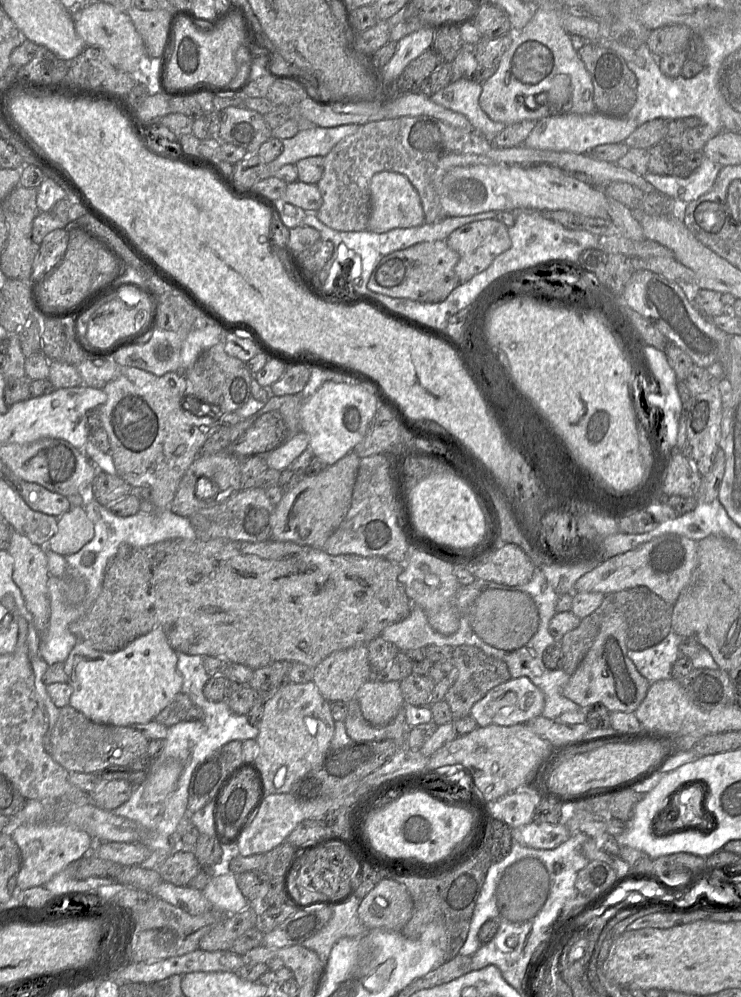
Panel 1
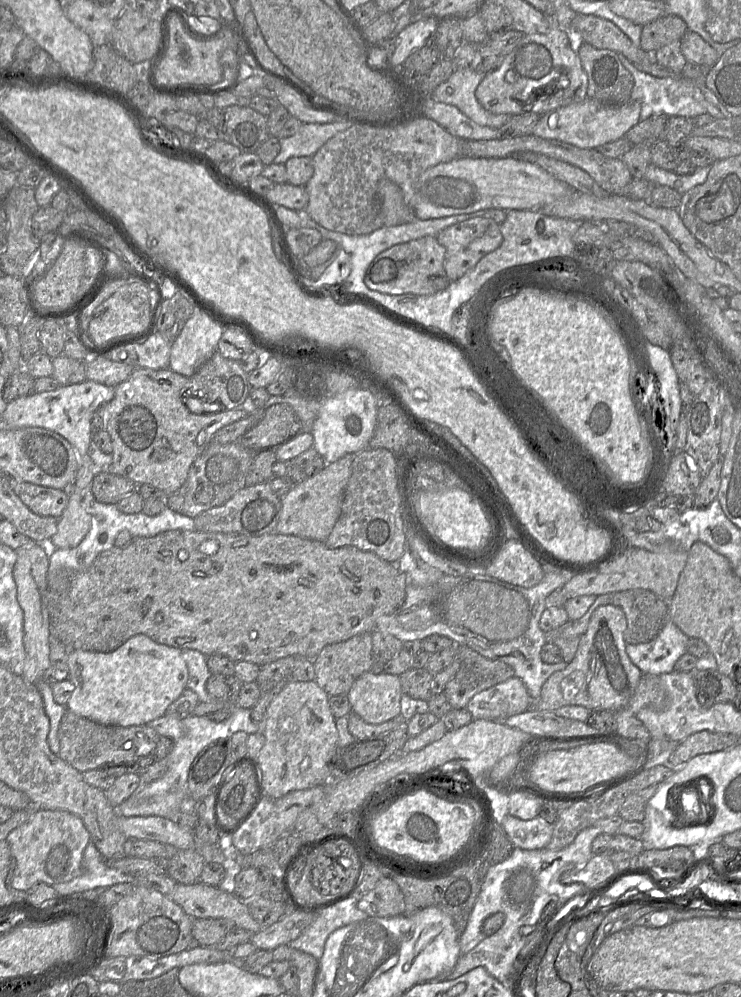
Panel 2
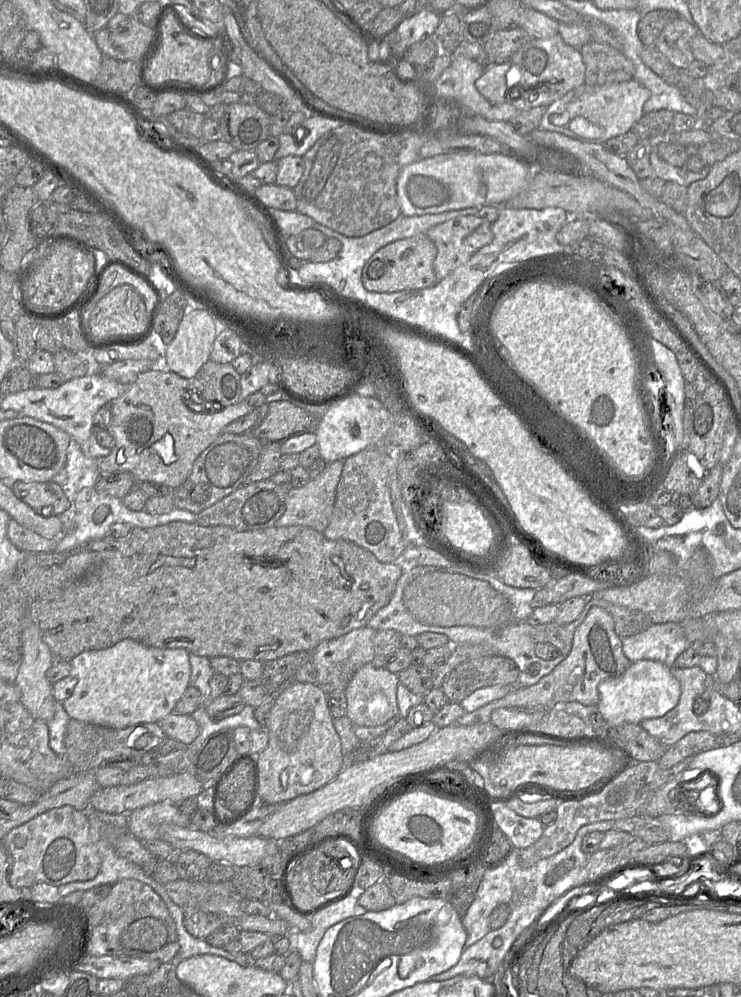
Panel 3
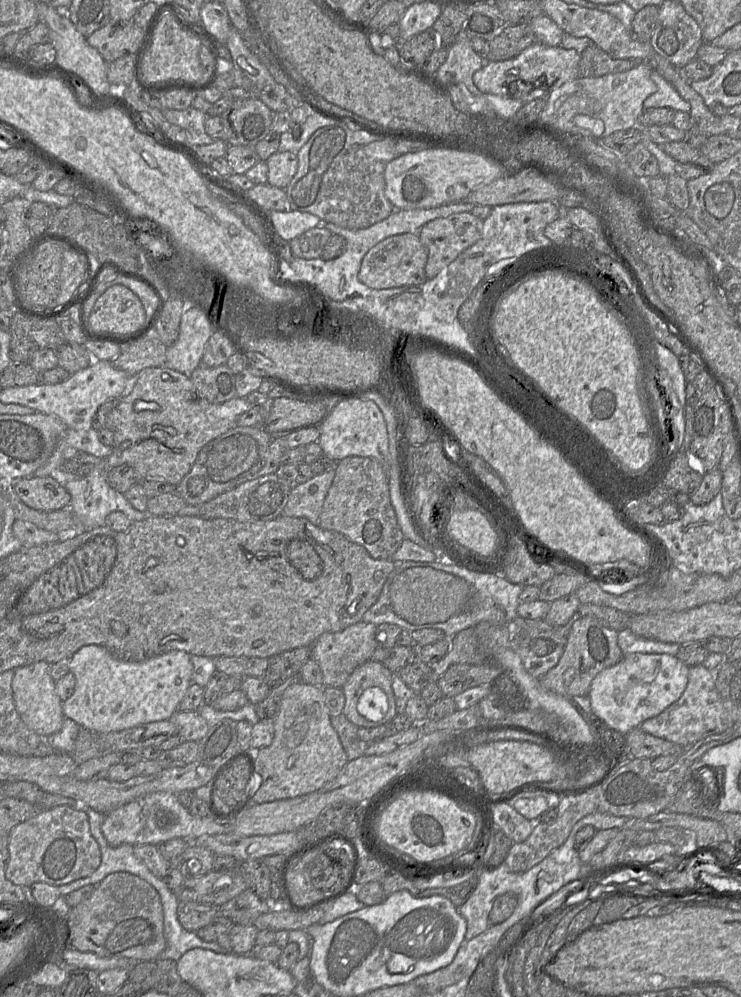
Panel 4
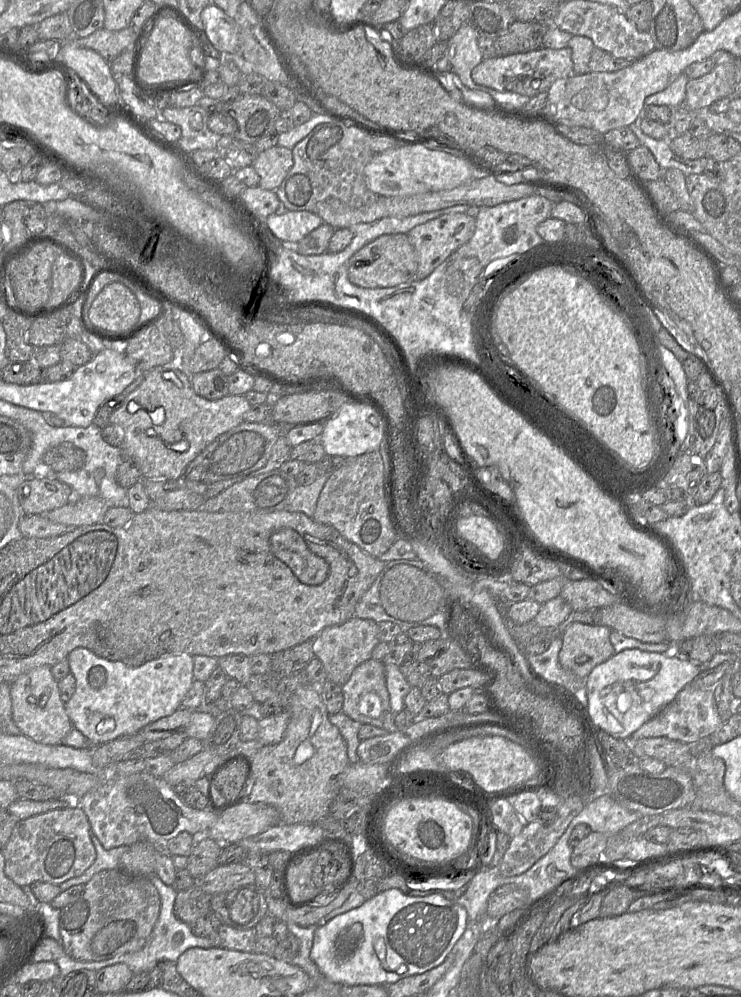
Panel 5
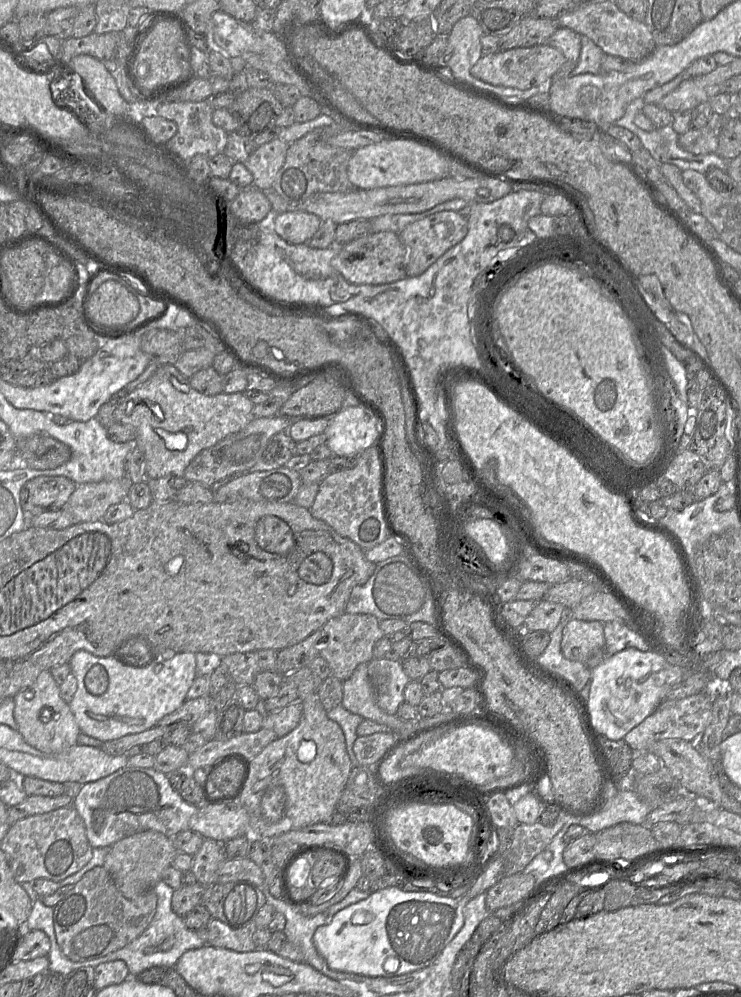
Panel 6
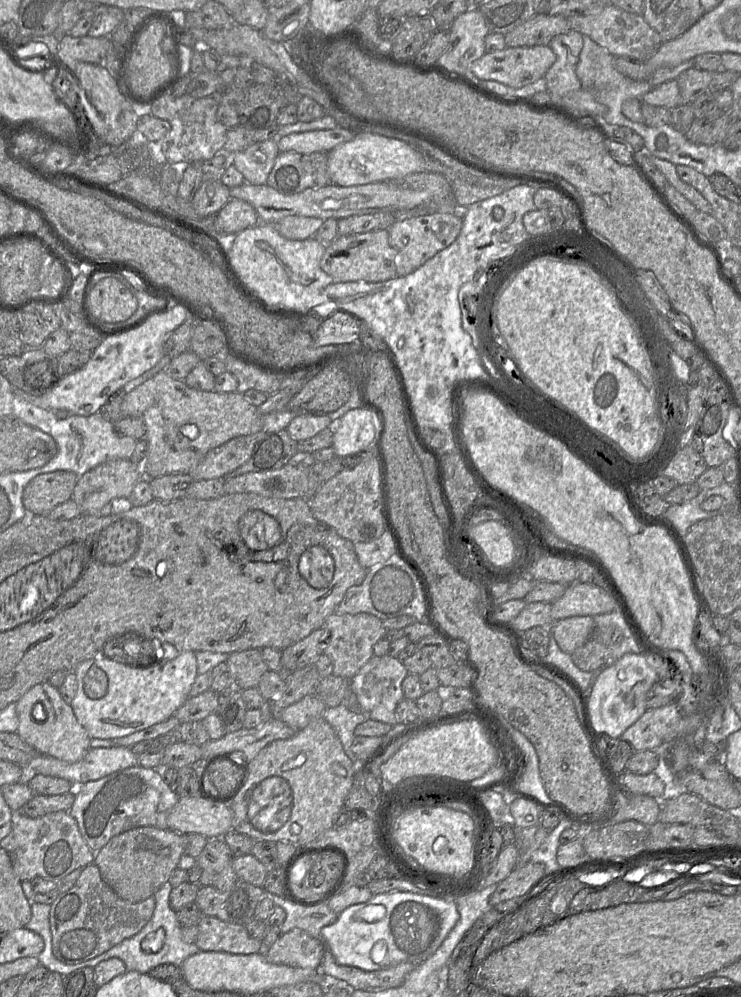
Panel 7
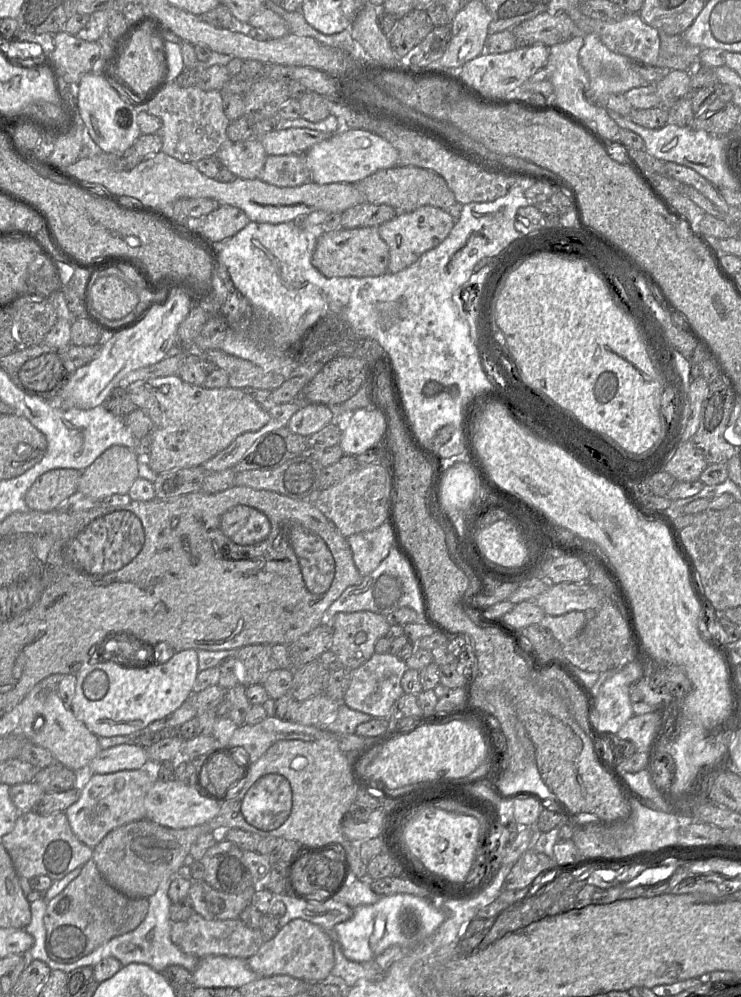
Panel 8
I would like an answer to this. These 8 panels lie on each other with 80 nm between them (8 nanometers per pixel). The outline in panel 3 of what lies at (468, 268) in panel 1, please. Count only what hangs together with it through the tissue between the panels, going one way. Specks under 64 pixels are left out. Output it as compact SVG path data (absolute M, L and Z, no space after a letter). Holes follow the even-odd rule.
M477 215L459 216L430 228L426 235L437 248L434 272L437 280L442 280L460 265L466 263L480 248L491 243L493 233L491 222Z

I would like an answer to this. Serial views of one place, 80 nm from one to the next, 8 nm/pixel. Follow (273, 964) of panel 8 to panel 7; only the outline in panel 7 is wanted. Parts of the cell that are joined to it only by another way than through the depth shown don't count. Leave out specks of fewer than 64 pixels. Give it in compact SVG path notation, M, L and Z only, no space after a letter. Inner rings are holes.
M294 928L282 934L272 946L264 948L262 953L272 963L317 970L325 950L322 938L314 938Z

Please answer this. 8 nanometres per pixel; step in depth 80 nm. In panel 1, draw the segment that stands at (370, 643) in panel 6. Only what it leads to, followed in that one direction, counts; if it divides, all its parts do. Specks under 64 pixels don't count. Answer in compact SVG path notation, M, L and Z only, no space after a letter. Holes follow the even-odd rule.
M367 645L331 653L314 667L313 682L329 702L349 702L359 688L371 679Z

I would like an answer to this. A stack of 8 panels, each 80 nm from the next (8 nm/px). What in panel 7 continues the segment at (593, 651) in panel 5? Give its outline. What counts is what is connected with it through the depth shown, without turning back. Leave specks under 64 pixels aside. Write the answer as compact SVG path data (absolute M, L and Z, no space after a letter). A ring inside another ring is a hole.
M573 616L554 621L551 633L560 649L572 654L589 639L594 630L593 616Z

